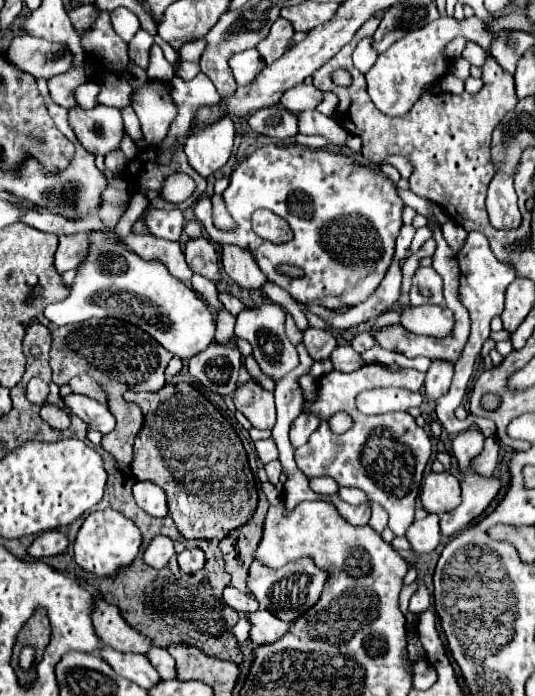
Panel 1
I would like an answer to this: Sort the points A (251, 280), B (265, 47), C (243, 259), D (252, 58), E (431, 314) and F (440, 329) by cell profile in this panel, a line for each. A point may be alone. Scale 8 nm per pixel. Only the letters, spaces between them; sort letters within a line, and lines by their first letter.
A C
B
D
E F

